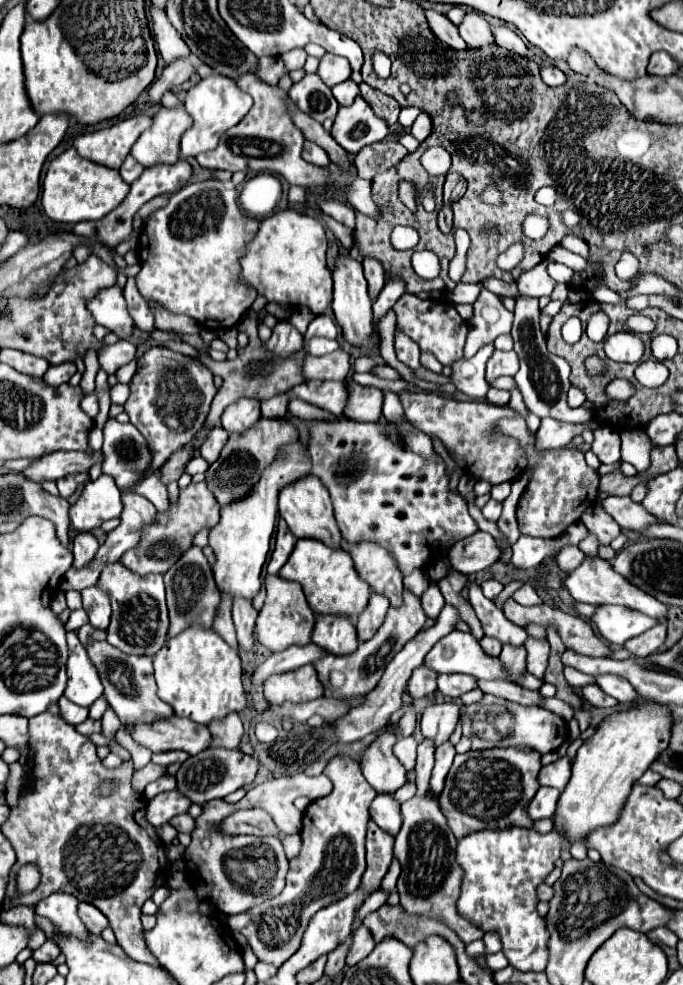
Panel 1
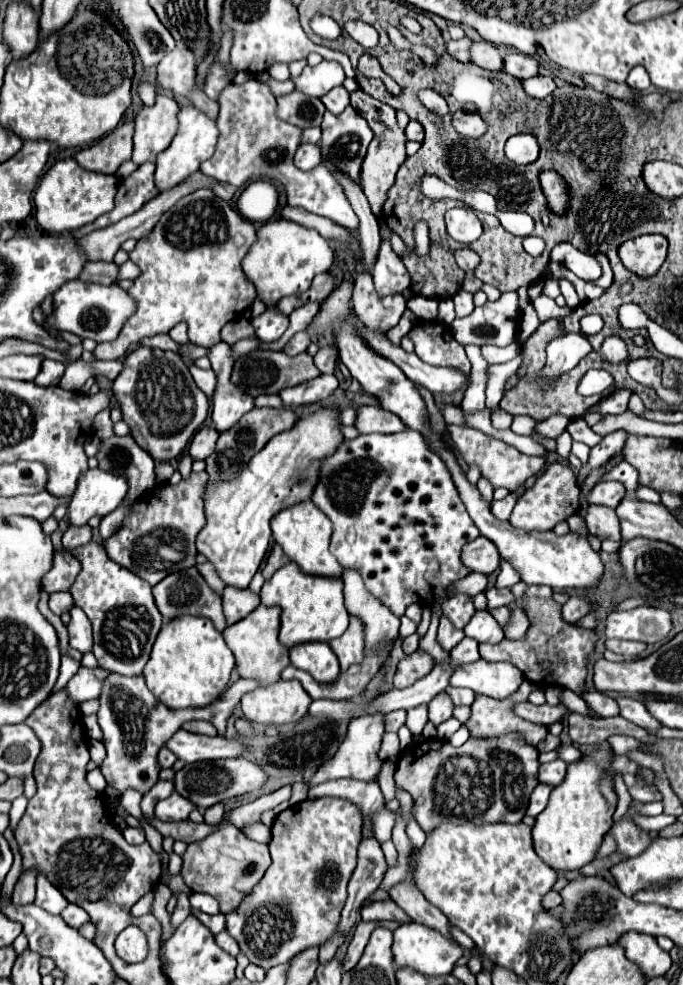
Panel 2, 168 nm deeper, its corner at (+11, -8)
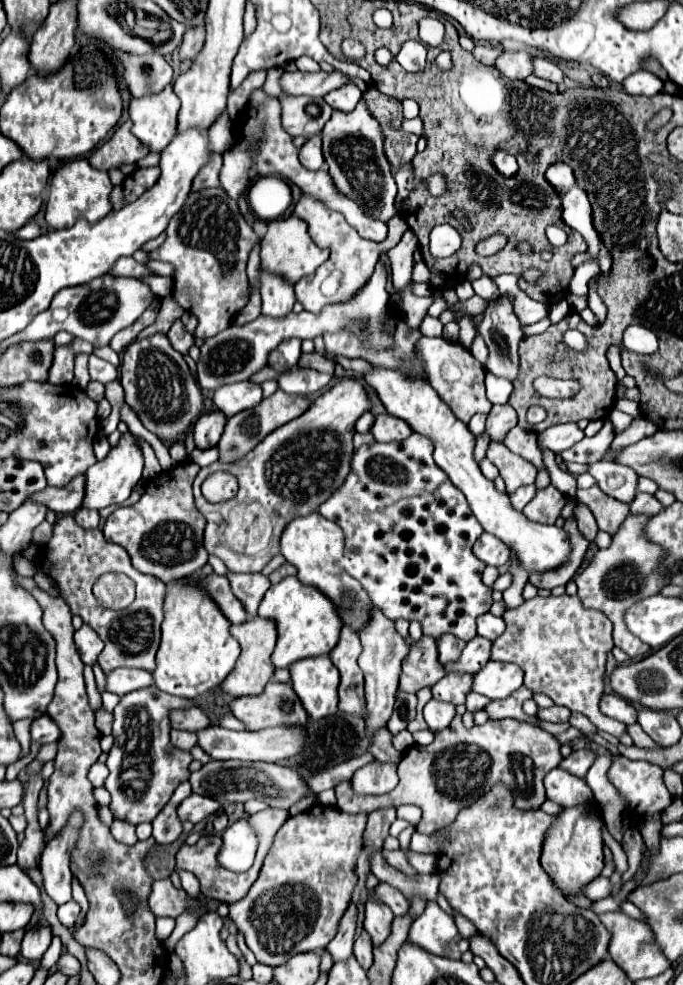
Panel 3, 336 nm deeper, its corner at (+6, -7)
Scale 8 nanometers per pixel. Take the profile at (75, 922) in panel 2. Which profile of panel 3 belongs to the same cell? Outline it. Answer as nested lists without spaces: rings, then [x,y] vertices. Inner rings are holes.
[[[68,901],[66,905],[58,907],[58,919],[64,927],[72,927],[80,915],[80,905],[76,901]]]

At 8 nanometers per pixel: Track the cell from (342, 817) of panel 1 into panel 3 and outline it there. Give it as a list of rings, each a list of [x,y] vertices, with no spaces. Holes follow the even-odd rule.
[[[314,805],[312,809],[292,815],[278,829],[272,849],[262,865],[262,871],[248,895],[230,907],[230,919],[236,923],[238,931],[244,935],[246,945],[264,965],[278,967],[290,957],[304,951],[324,949],[338,933],[340,919],[344,917],[350,895],[356,885],[356,859],[362,849],[362,833],[366,827],[366,813],[344,813],[336,807]]]

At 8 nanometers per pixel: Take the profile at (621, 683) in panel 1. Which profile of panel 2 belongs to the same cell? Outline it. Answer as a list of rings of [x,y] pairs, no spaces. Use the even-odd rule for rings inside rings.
[[[621,696],[621,698],[617,698],[617,704],[619,704],[619,708],[621,708],[621,716],[623,716],[623,718],[627,718],[629,722],[645,728],[647,732],[655,734],[655,732],[661,728],[661,722],[657,722],[657,720],[649,714],[649,710],[645,708],[645,704],[643,704],[641,700],[631,698],[631,696]]]

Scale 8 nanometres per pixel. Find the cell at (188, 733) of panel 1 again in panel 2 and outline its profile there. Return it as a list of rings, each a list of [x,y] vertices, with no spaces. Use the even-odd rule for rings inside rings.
[[[177,730],[165,744],[177,754],[179,760],[199,762],[199,760],[219,760],[219,758],[239,758],[247,752],[247,746],[239,740],[229,740],[223,736],[201,736],[187,730]]]

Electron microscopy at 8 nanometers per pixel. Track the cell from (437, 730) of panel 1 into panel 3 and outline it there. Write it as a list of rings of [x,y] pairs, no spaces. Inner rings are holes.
[[[450,673],[432,687],[432,695],[436,701],[460,705],[464,703],[466,693],[470,691],[470,681],[472,681],[472,675],[468,673]]]

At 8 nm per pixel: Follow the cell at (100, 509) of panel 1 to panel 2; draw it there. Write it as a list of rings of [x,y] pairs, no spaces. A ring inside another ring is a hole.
[[[87,468],[69,504],[69,522],[83,526],[91,516],[107,516],[123,502],[127,490],[125,476],[109,474],[101,468]]]

